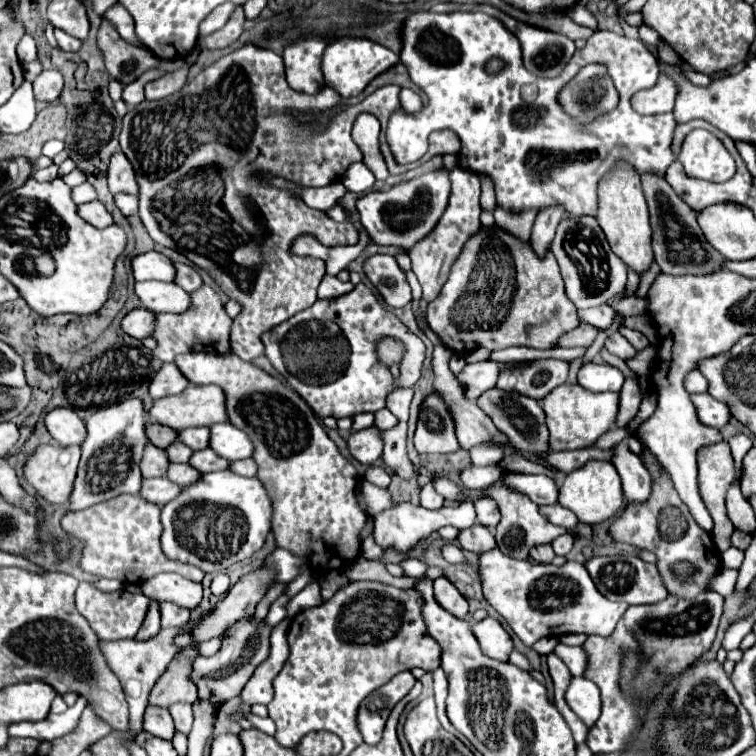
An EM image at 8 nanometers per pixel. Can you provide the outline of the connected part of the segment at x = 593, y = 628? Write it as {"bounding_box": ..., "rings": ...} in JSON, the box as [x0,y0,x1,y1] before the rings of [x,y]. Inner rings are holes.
{"bounding_box":[478,548,628,646],"rings":[[[494,548],[494,550],[478,554],[478,576],[480,576],[484,598],[508,622],[512,632],[526,646],[532,646],[536,640],[548,638],[548,636],[550,638],[560,638],[564,634],[600,634],[600,636],[606,636],[614,630],[618,618],[624,614],[624,610],[628,606],[626,602],[610,602],[608,598],[604,598],[596,590],[584,564],[580,564],[580,562],[566,562],[562,568],[552,566],[552,564],[548,564],[548,566],[546,564],[530,564],[526,560],[506,558],[498,548]]]}

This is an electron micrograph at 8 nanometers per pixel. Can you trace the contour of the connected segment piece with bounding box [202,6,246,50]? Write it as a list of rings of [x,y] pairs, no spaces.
[[[236,6],[234,12],[232,12],[232,16],[230,16],[230,20],[226,22],[226,26],[220,28],[220,30],[216,30],[216,32],[212,32],[210,36],[206,36],[202,44],[208,50],[218,50],[218,48],[226,48],[226,46],[234,44],[240,38],[240,34],[244,32],[244,20],[246,20],[244,8]]]

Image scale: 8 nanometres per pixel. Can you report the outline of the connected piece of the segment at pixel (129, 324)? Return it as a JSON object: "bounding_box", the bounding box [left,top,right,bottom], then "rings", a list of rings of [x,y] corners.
{"bounding_box":[122,308,154,338],"rings":[[[134,308],[122,318],[122,330],[132,338],[146,338],[154,330],[154,312],[146,308]]]}

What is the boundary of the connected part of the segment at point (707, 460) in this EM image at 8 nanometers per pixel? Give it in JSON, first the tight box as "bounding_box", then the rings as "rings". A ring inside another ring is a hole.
{"bounding_box":[698,442,734,552],"rings":[[[718,442],[718,444],[710,444],[698,450],[698,486],[700,486],[700,494],[702,500],[714,520],[714,542],[718,546],[720,552],[724,552],[730,546],[730,536],[734,532],[734,526],[730,522],[730,518],[726,516],[726,490],[734,480],[734,460],[730,454],[730,446],[728,442]]]}

